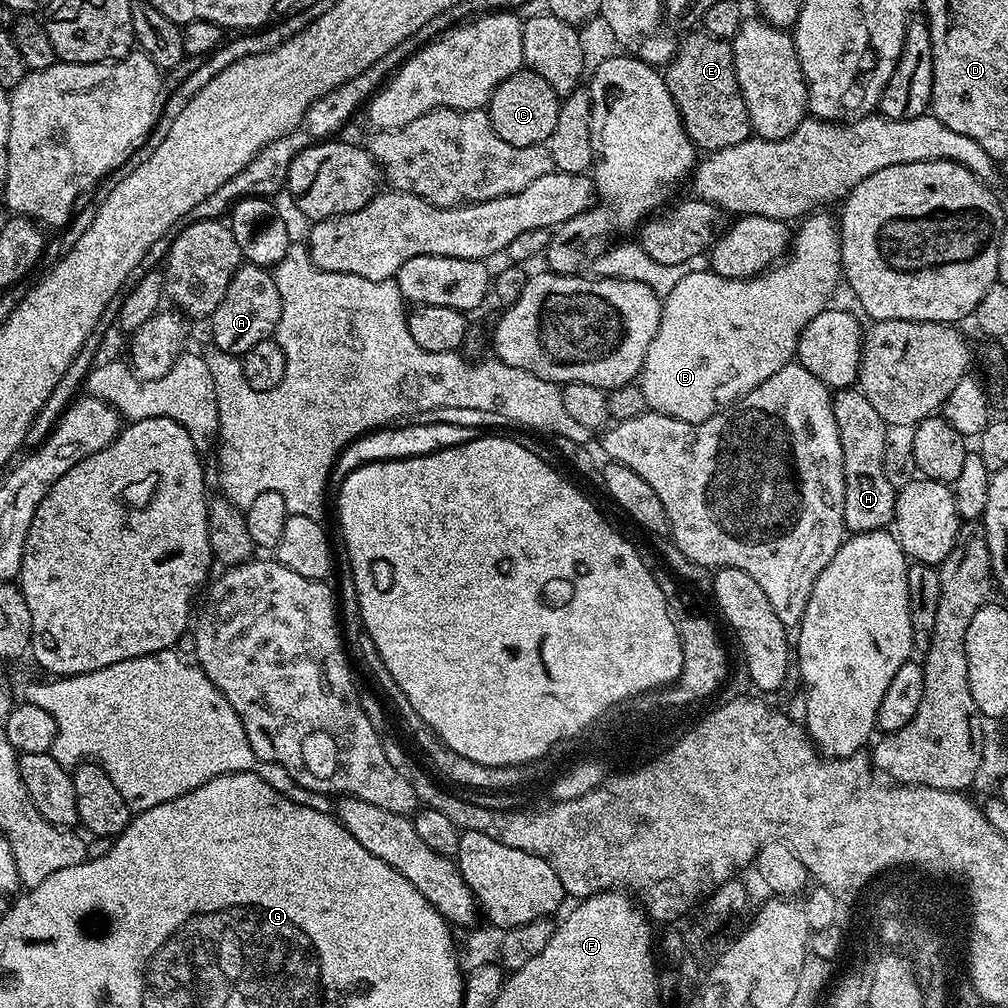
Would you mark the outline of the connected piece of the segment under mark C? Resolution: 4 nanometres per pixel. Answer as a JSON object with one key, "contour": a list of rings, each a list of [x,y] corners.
{"contour":[[[521,70],[510,74],[492,92],[488,99],[486,111],[494,126],[494,134],[498,138],[510,142],[510,146],[534,146],[543,144],[554,134],[554,126],[558,126],[561,97],[538,74]]]}

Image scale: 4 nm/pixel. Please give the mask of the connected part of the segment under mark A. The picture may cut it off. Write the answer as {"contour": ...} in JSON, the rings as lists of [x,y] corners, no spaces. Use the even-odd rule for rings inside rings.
{"contour":[[[241,263],[234,278],[230,278],[230,286],[226,286],[222,302],[218,302],[218,310],[214,310],[210,317],[215,351],[243,357],[245,352],[258,346],[258,342],[269,339],[275,333],[281,314],[282,298],[278,294],[275,275],[257,264]]]}

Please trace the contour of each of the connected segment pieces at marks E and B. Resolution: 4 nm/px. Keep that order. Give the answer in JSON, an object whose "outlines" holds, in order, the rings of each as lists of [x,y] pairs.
{"outlines":[[[[703,30],[690,33],[685,40],[679,41],[678,51],[662,75],[686,134],[697,149],[705,153],[717,152],[726,146],[738,146],[738,142],[753,135],[746,102],[734,74],[734,54],[729,41],[720,40]]],[[[809,214],[799,221],[786,255],[775,266],[749,280],[731,280],[711,270],[691,272],[662,300],[658,334],[646,350],[638,383],[648,408],[682,422],[700,424],[716,412],[741,400],[747,392],[762,386],[770,374],[793,363],[802,330],[819,312],[829,307],[836,287],[842,284],[840,234],[835,219],[824,214]]]]}

